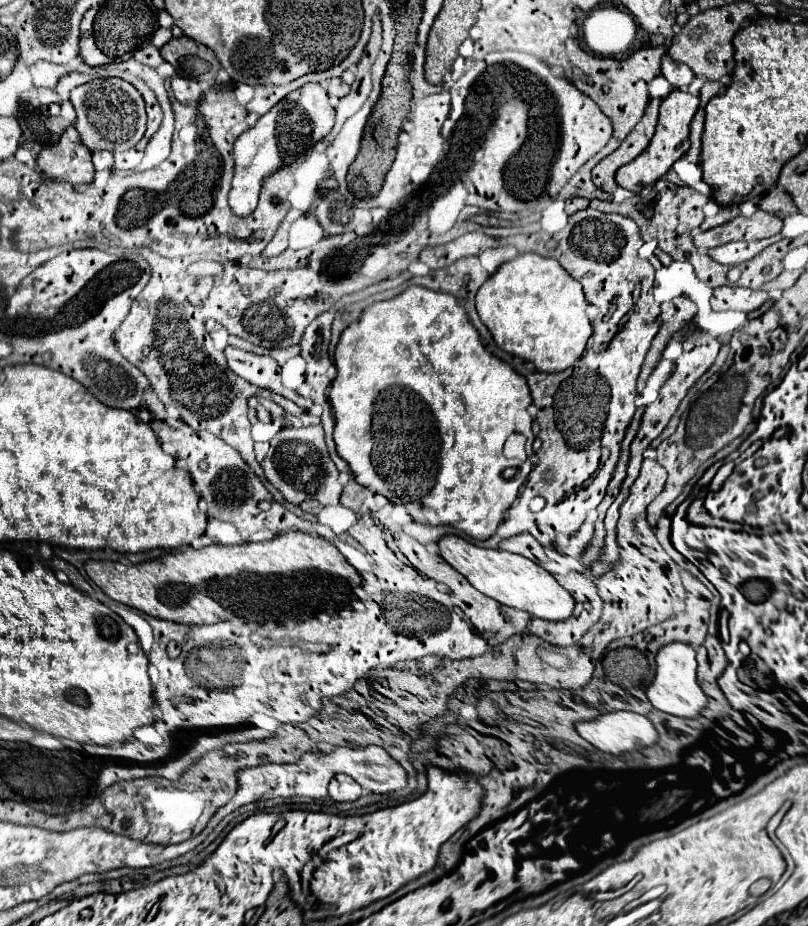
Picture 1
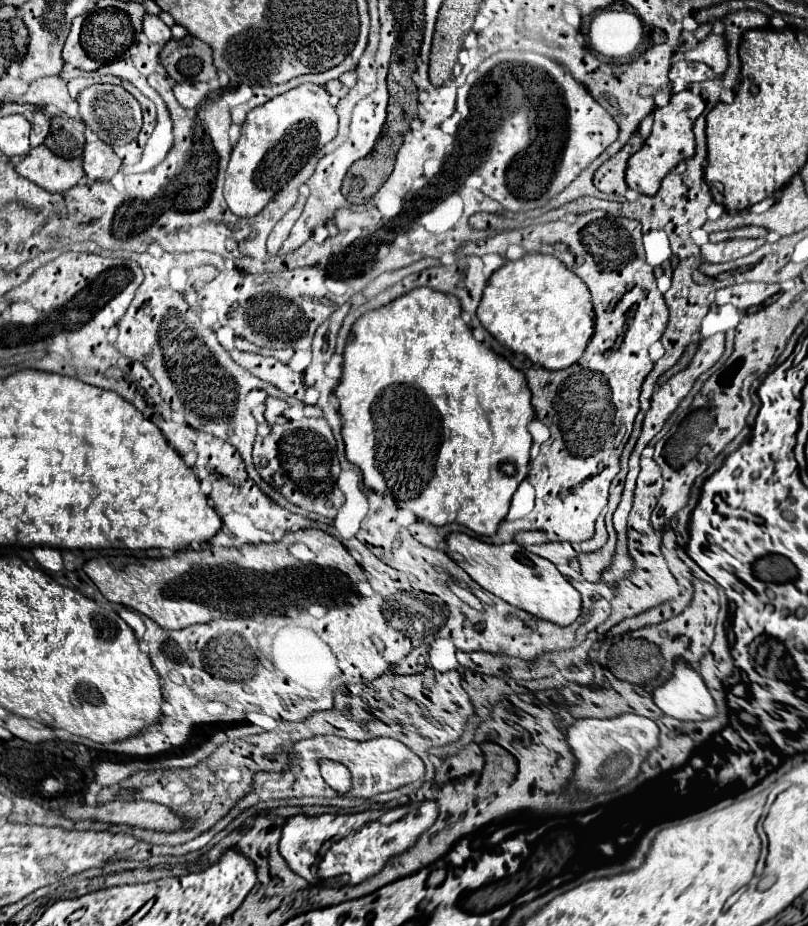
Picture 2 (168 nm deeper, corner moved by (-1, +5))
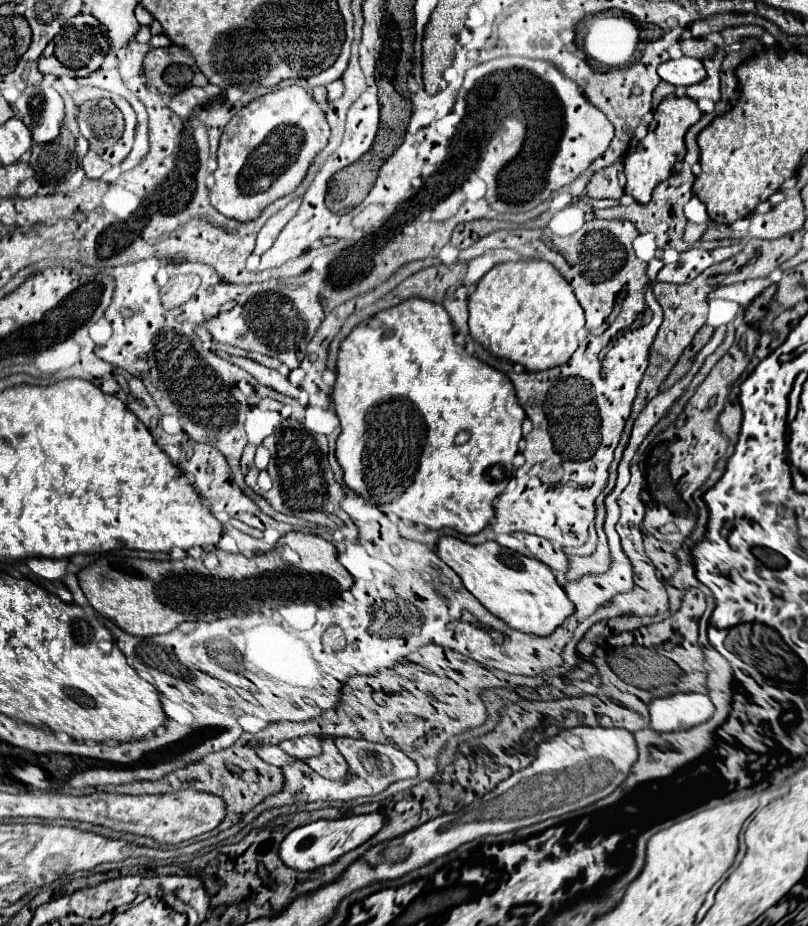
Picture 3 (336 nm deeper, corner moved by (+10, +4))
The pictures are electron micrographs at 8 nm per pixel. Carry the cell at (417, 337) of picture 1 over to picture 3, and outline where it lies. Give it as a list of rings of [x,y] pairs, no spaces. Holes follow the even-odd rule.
[[[412,298],[394,308],[382,310],[380,314],[372,316],[368,322],[362,322],[360,326],[356,326],[350,332],[350,336],[344,340],[344,344],[340,346],[332,400],[336,404],[336,414],[340,418],[340,426],[342,426],[342,434],[338,436],[338,444],[336,444],[336,458],[344,470],[344,482],[348,484],[348,488],[352,492],[362,496],[368,504],[376,506],[384,514],[394,514],[400,520],[422,524],[430,530],[440,530],[440,528],[448,526],[462,534],[478,534],[484,526],[490,524],[490,520],[494,518],[492,502],[494,502],[494,498],[498,498],[504,492],[504,488],[508,486],[508,480],[514,474],[512,458],[518,454],[518,442],[522,438],[522,422],[526,418],[526,412],[518,404],[512,382],[508,380],[506,374],[490,368],[488,364],[480,362],[474,356],[470,356],[462,346],[458,346],[454,342],[454,330],[452,330],[450,316],[440,304],[430,304],[428,300]],[[460,430],[468,430],[470,440],[462,446],[456,446],[454,438]]]

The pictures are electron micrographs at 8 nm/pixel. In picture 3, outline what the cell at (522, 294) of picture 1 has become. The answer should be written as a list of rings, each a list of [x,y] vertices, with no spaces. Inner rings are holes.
[[[516,260],[496,264],[476,284],[476,290],[468,302],[468,310],[470,310],[468,318],[470,336],[490,354],[518,362],[530,372],[566,364],[574,354],[574,350],[578,348],[576,332],[584,326],[584,310],[580,308],[572,292],[572,286],[564,280],[564,276],[560,276],[560,272],[552,264],[542,260]]]

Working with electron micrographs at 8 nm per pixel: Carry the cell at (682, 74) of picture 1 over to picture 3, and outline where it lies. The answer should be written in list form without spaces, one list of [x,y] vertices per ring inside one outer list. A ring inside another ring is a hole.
[[[680,58],[680,60],[668,60],[658,66],[658,74],[668,84],[682,84],[692,86],[706,78],[706,70],[702,60],[696,58]]]

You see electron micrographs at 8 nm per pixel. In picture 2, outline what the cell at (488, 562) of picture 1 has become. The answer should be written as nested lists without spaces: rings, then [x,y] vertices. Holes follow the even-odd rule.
[[[451,533],[447,537],[447,555],[483,589],[539,619],[547,619],[557,625],[571,625],[581,613],[579,591],[557,571],[557,567],[515,541],[491,545],[465,533]]]

